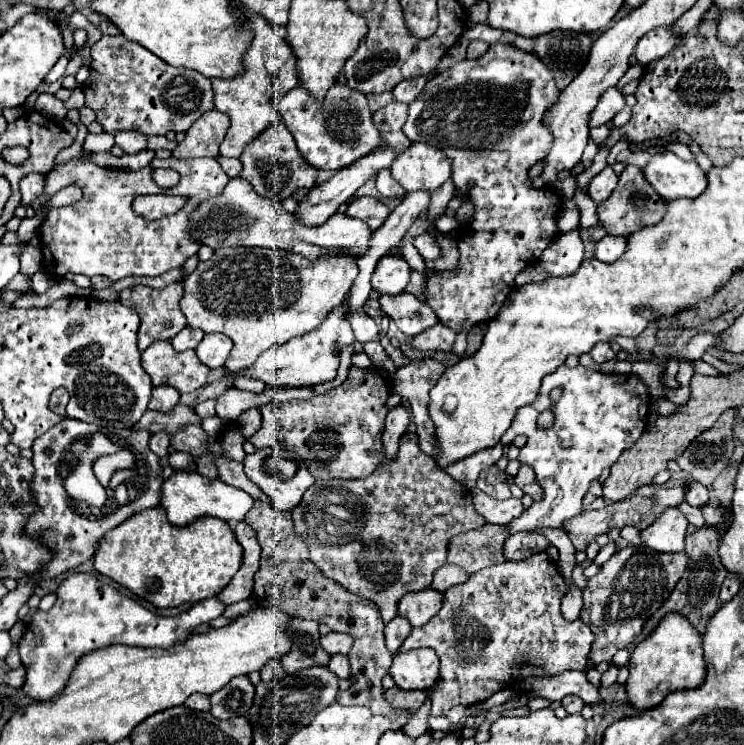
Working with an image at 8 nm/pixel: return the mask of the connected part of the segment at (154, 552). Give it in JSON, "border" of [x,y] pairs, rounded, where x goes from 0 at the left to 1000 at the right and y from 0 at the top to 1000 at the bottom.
{"border":[[[215,681],[177,691],[172,699],[142,715],[126,748],[126,764],[134,772],[148,774],[215,817],[266,809],[293,799],[323,758],[325,737],[312,721],[312,710],[304,699],[272,694],[250,707],[234,707]]]}

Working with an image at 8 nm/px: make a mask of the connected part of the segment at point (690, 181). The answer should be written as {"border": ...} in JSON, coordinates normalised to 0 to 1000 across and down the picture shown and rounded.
{"border":[[[906,205],[879,208],[868,224],[863,224],[863,232],[892,270],[914,264],[933,267],[946,259],[952,248],[946,230],[933,216],[917,216]]]}

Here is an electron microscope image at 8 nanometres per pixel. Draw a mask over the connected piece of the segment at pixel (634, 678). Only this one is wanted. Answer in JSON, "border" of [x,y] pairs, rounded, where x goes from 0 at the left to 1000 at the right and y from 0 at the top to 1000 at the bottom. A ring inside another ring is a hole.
{"border":[[[901,823],[892,834],[887,834],[882,847],[871,858],[855,866],[844,895],[847,895],[847,909],[841,917],[844,944],[858,954],[871,954],[887,946],[898,928],[938,922],[946,917],[949,890],[944,882],[944,855],[922,831]],[[892,919],[898,919],[898,925],[892,925]]]}

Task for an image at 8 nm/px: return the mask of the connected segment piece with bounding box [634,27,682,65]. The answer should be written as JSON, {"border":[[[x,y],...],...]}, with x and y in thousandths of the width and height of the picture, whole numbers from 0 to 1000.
{"border":[[[903,36],[898,39],[879,39],[876,44],[868,44],[868,50],[863,50],[852,66],[852,77],[858,85],[876,85],[892,74],[898,74],[909,58],[917,52],[917,47],[906,47]]]}

